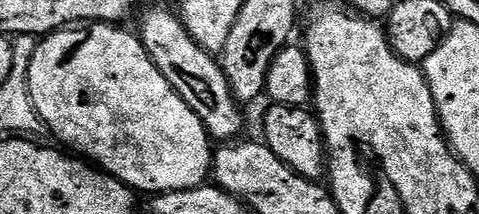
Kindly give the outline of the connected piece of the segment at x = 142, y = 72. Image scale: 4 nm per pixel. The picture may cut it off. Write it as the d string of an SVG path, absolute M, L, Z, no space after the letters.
M92 23L42 37L36 43L27 75L33 106L49 132L51 128L52 134L60 140L60 145L76 148L71 150L107 175L117 177L136 193L158 194L195 188L204 183L212 171L212 141L201 118L185 106L177 90L173 90L161 70L157 70L142 39L125 29L114 24Z

